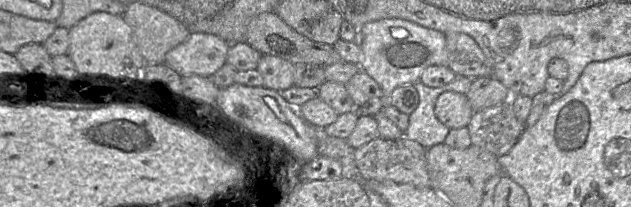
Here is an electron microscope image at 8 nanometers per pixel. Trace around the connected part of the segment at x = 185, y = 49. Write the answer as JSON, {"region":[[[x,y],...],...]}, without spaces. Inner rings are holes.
{"region":[[[190,33],[184,42],[166,54],[163,64],[181,77],[209,77],[227,62],[229,46],[228,42],[214,34]]]}

